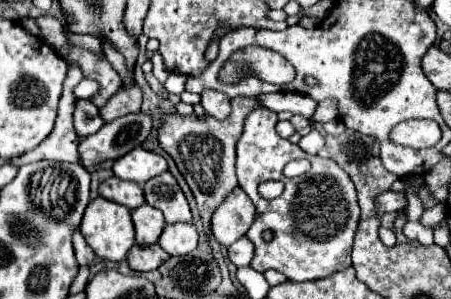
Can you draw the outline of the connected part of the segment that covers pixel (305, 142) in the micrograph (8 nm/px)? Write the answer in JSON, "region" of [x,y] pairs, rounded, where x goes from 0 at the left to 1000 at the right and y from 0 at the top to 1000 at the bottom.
{"region":[[[690,428],[690,441],[663,468],[663,495],[681,515],[707,515],[716,495],[716,448],[703,428]]]}

